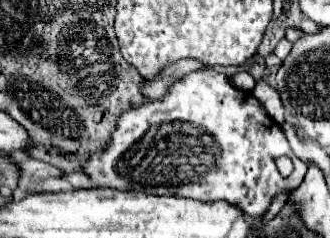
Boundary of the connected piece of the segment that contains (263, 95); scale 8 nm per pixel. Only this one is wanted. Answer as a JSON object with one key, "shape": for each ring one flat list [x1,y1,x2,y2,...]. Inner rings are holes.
{"shape":[[263,80,257,81,255,89,253,89,255,97,265,105,269,117,273,117,273,121,277,121,279,125,285,123,285,111,283,111,283,103,281,103,281,97,275,89,271,89,267,83]]}

